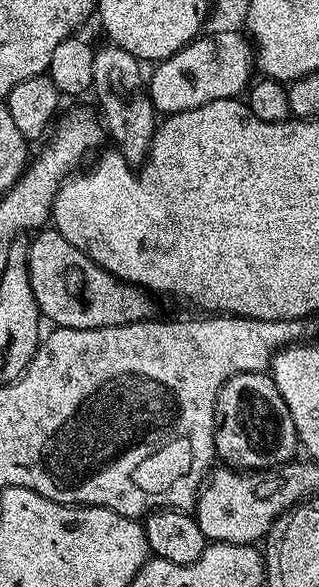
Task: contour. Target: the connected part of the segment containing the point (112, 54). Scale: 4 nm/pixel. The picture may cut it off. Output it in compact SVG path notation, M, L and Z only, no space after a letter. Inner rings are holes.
M106 44L106 47L99 47L96 50L92 92L93 95L96 94L96 98L100 104L102 110L100 114L109 137L111 139L112 137L114 138L115 142L113 143L131 166L140 166L147 161L149 148L152 146L153 136L158 125L156 111L153 108L152 99L148 95L145 77L144 75L142 76L140 69L142 69L142 66L139 59L130 56L128 52L118 46Z

